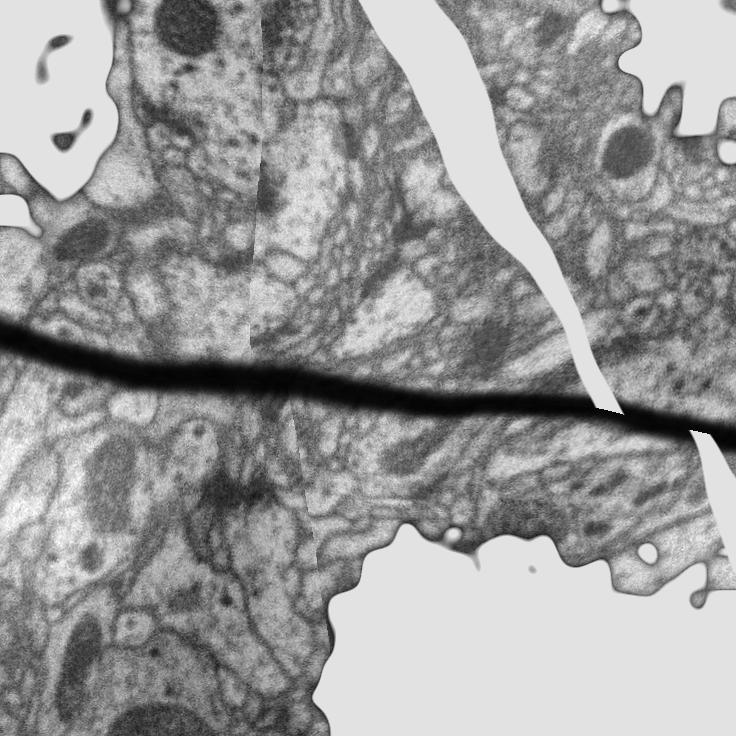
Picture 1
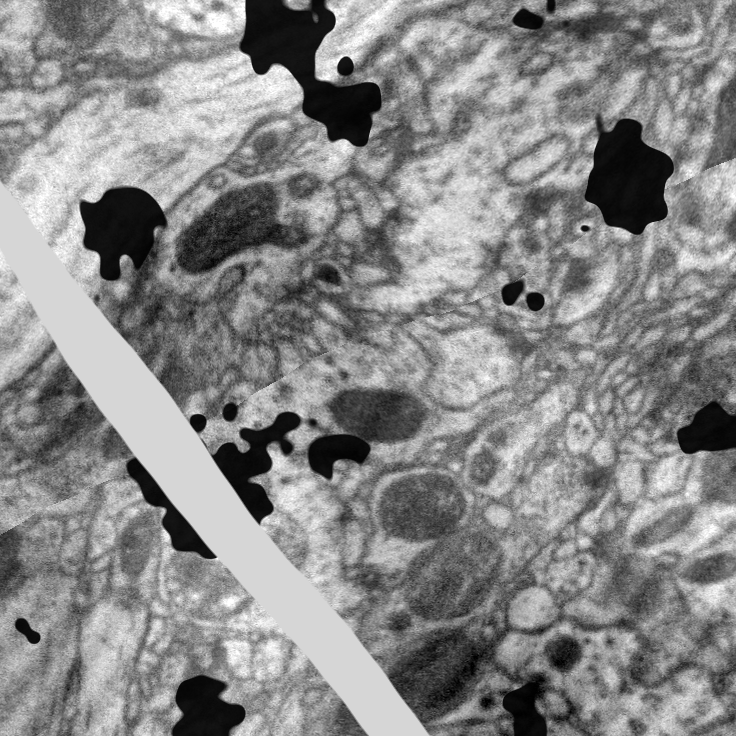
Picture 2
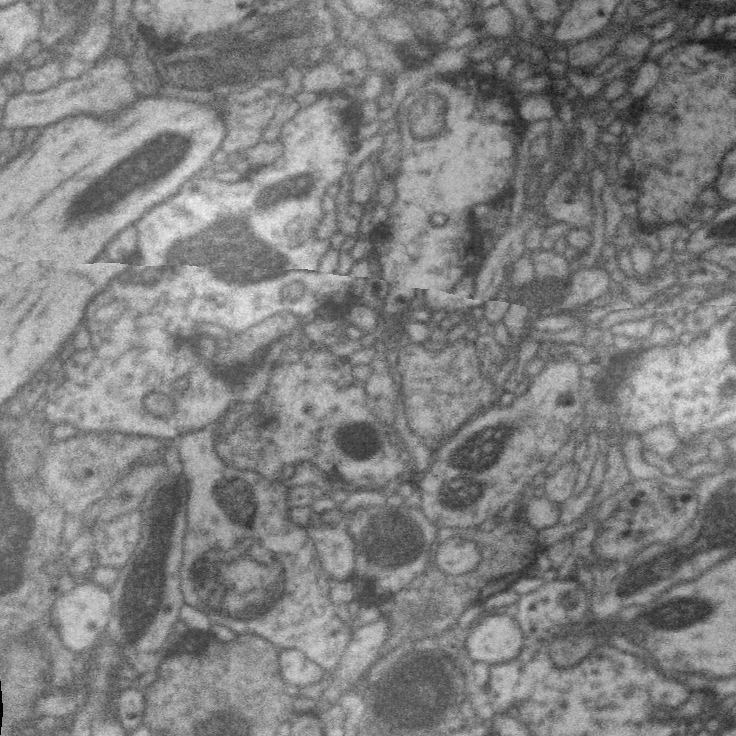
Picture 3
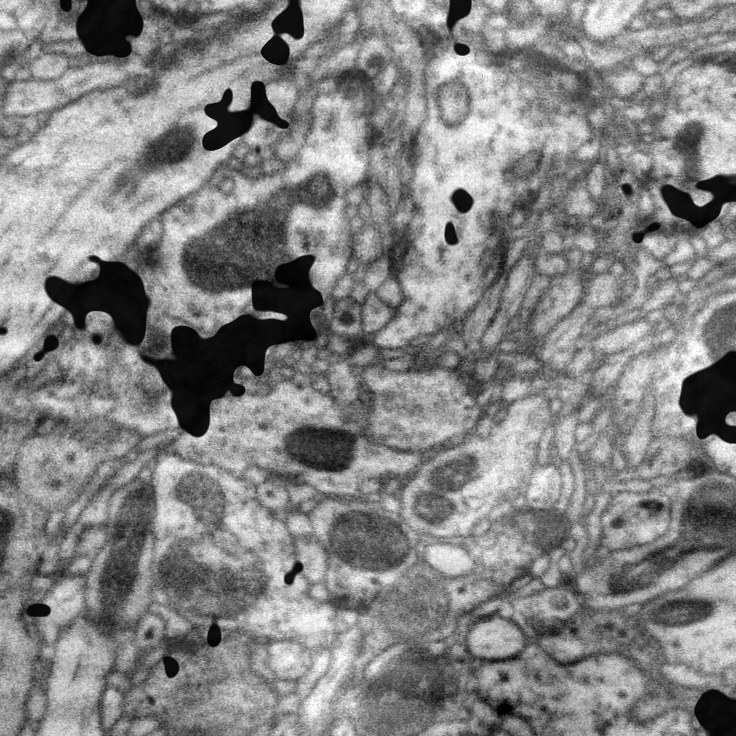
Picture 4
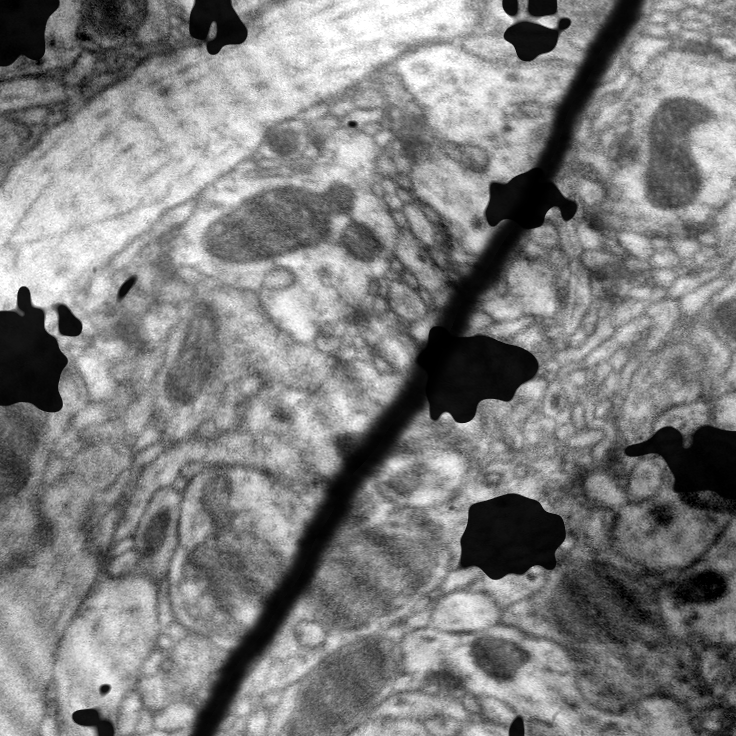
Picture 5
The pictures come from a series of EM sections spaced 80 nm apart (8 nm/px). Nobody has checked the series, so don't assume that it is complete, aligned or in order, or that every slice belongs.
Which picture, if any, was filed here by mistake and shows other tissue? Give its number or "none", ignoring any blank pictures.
none

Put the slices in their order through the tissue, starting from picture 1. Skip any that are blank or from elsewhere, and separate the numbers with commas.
1, 3, 4, 2, 5

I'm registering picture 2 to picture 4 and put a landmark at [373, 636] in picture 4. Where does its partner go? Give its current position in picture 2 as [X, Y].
[406, 610]

